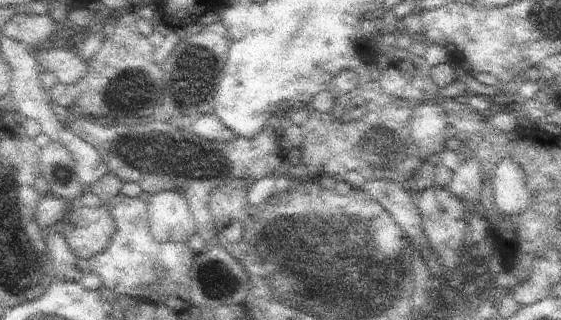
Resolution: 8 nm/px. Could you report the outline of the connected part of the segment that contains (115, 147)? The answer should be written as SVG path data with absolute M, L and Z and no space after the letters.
M69 114L67 122L61 122L69 132L91 144L107 162L111 174L123 182L135 182L151 198L159 192L173 190L187 198L191 214L197 222L197 234L209 248L209 240L217 236L215 222L209 220L207 202L217 186L233 180L257 182L265 176L277 176L277 168L283 162L283 152L275 144L273 128L265 126L255 138L237 138L233 142L213 142L191 132L173 130L163 126L163 120L145 120L129 124L107 126L93 118L75 118Z

